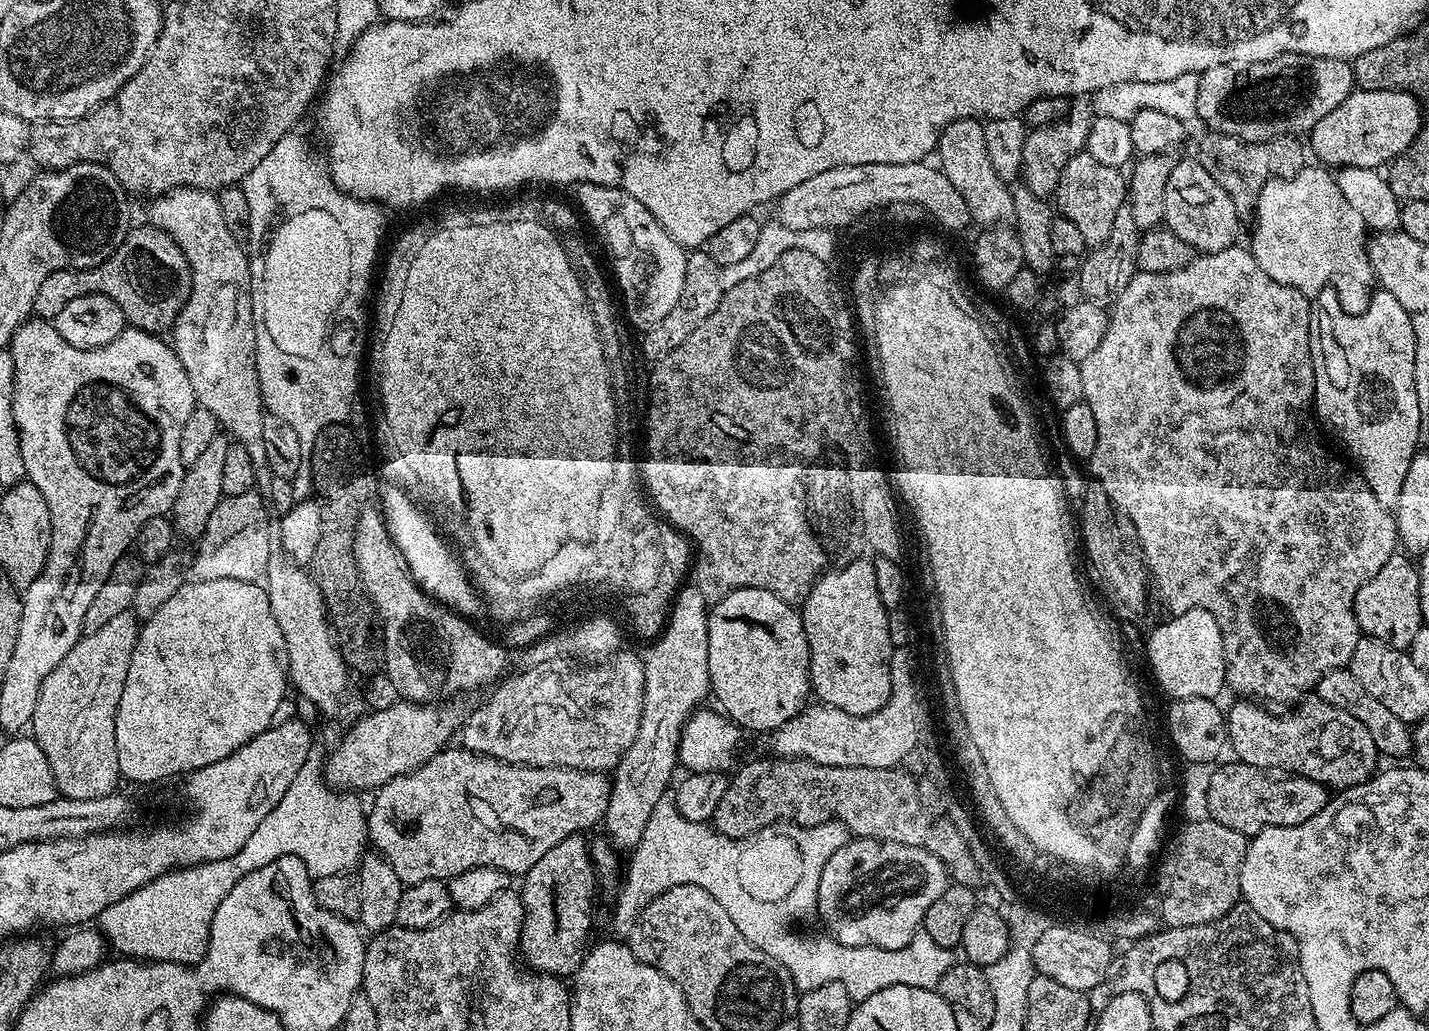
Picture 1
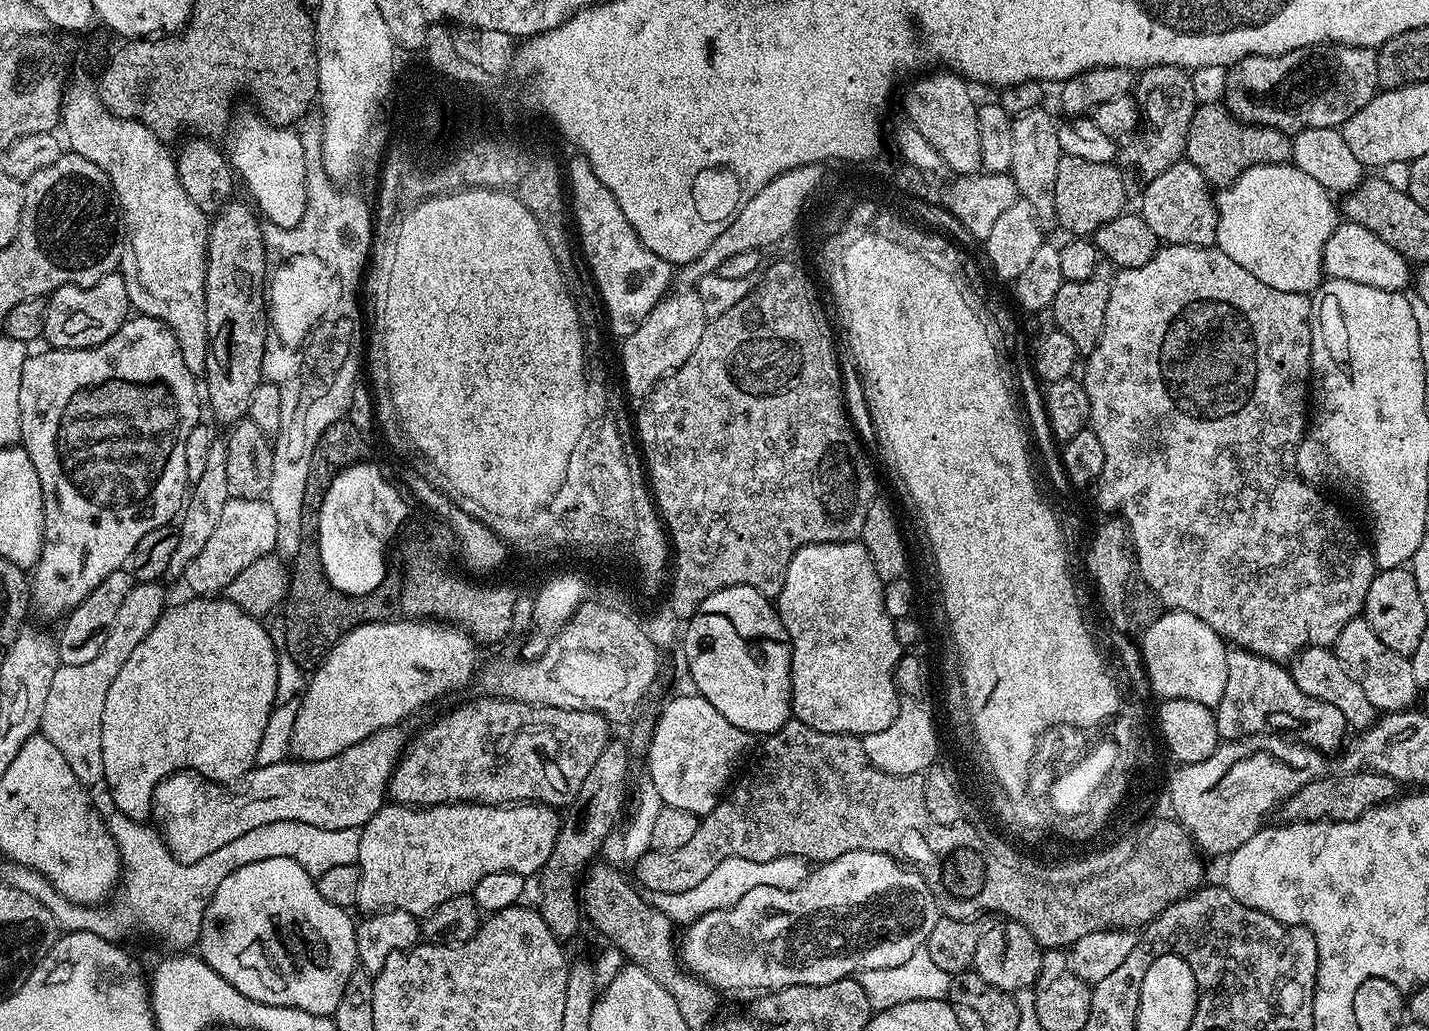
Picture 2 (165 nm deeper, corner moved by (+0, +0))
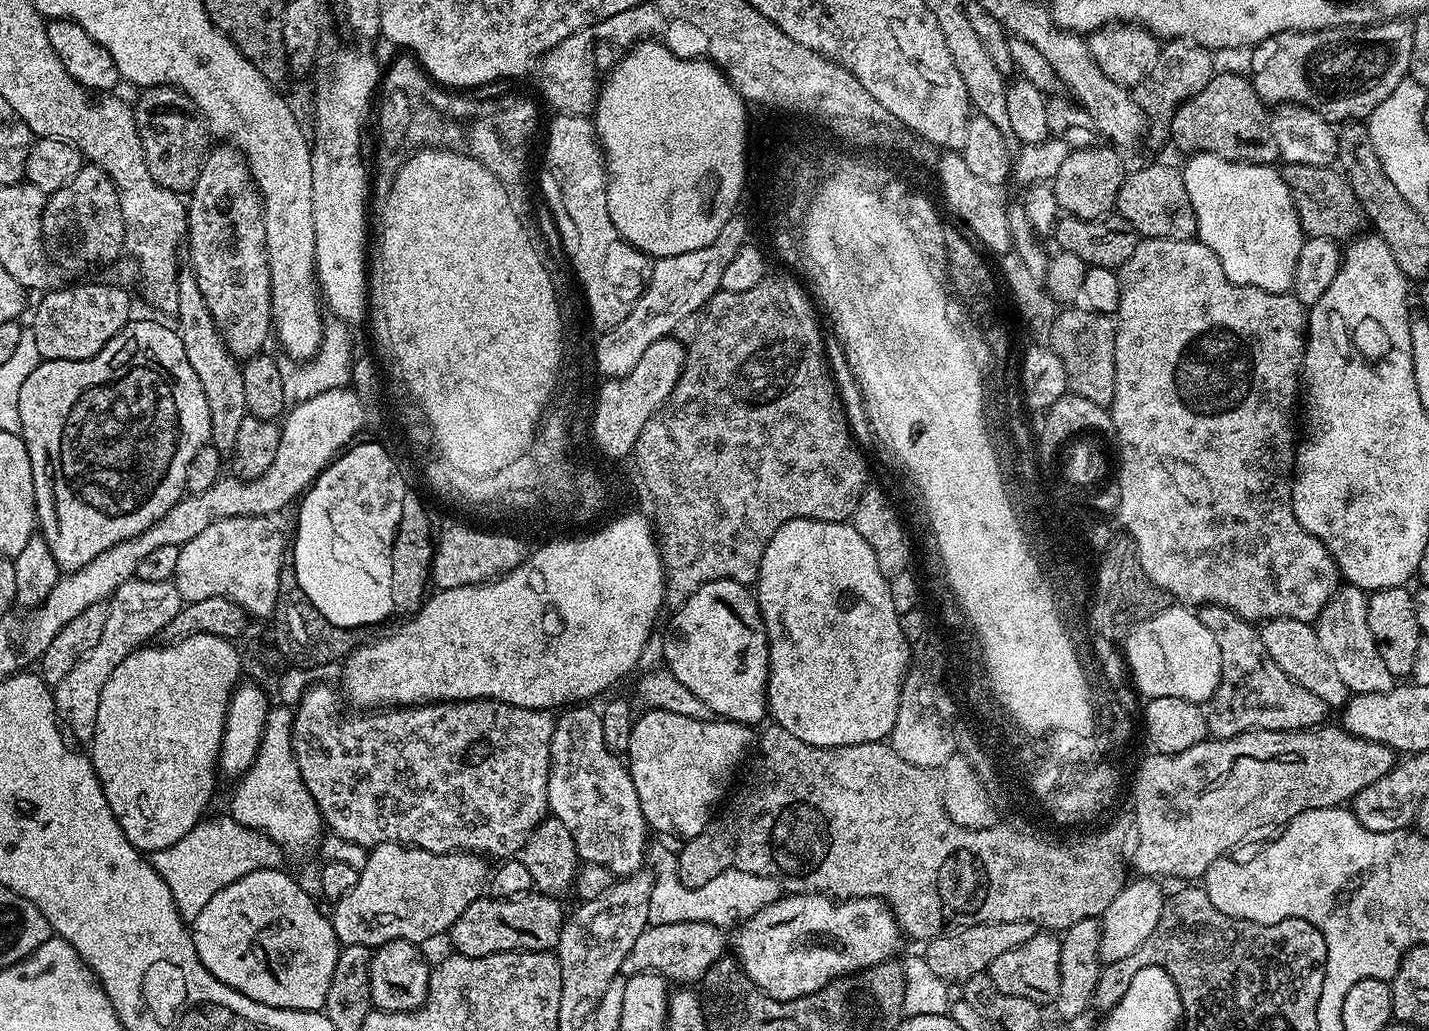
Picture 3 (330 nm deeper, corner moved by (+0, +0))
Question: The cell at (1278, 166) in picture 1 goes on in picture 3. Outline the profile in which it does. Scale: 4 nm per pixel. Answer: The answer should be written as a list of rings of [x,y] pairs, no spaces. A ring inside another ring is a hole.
[[[1215,74],[1196,96],[1178,106],[1172,119],[1170,144],[1183,154],[1209,152],[1243,164],[1275,165],[1281,157],[1271,134],[1269,115],[1248,76]]]

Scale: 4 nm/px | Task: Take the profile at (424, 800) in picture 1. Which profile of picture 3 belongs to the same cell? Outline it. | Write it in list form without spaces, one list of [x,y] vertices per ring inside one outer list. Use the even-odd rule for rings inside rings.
[[[389,842],[386,844],[377,844],[375,848],[368,853],[368,861],[366,866],[360,869],[360,877],[358,878],[358,886],[354,886],[354,890],[350,890],[350,894],[346,894],[341,900],[335,901],[333,912],[330,912],[332,921],[332,929],[337,940],[341,945],[349,944],[350,946],[366,946],[373,950],[380,945],[390,942],[391,940],[408,940],[412,944],[423,945],[424,940],[432,940],[435,936],[447,933],[454,926],[454,922],[458,922],[458,918],[462,914],[462,910],[466,910],[466,906],[470,906],[470,902],[481,899],[482,893],[485,891],[486,885],[490,879],[489,861],[483,855],[474,852],[431,852],[430,850],[422,850],[414,848],[406,844],[398,844]]]

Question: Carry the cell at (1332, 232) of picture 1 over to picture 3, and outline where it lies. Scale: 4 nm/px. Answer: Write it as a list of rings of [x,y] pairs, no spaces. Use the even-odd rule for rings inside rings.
[[[1209,152],[1189,155],[1182,164],[1186,194],[1190,194],[1190,206],[1196,215],[1196,236],[1222,262],[1222,270],[1230,282],[1242,286],[1254,286],[1267,292],[1288,292],[1294,278],[1294,266],[1298,266],[1298,254],[1306,239],[1300,219],[1292,207],[1290,190],[1271,164],[1243,164],[1237,160],[1218,158]]]

